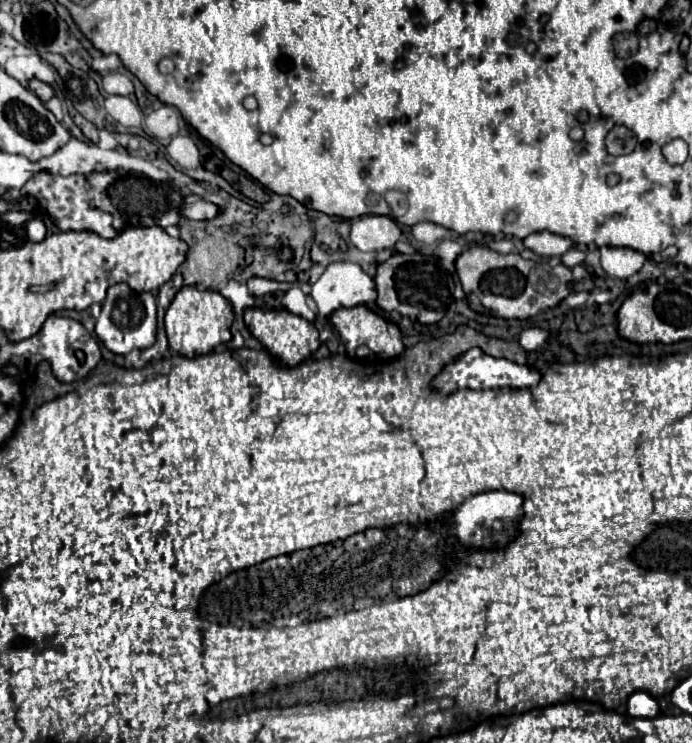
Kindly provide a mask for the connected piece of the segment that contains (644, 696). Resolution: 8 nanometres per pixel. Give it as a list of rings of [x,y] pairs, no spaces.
[[[635,692],[629,698],[627,712],[631,716],[637,716],[637,718],[655,718],[659,714],[659,704],[657,704],[657,700],[651,694],[647,694],[647,692]]]

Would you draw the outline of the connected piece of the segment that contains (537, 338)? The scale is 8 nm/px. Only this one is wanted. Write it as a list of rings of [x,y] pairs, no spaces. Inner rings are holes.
[[[527,328],[521,332],[519,336],[519,342],[525,350],[539,350],[543,346],[543,342],[547,340],[547,332],[541,330],[541,328]]]

